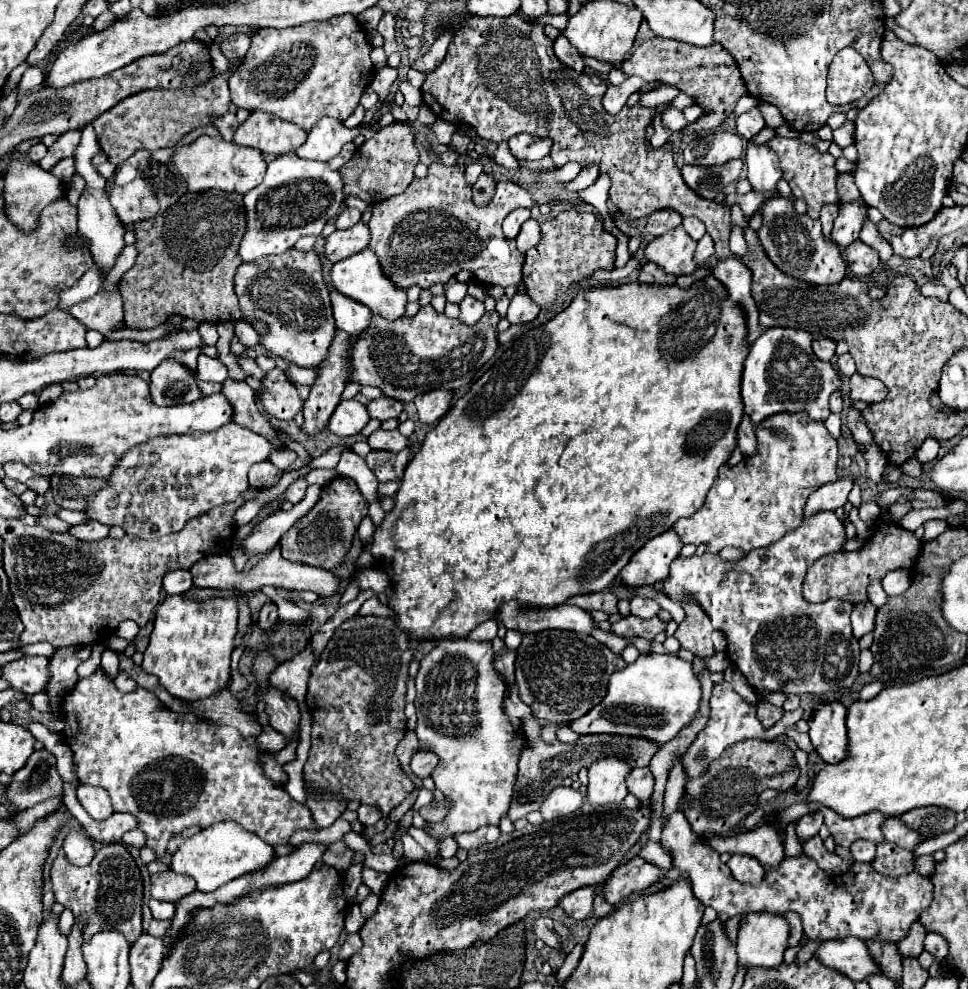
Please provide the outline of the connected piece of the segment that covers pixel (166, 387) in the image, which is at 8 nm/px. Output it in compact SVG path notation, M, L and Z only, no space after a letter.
M163 361L151 373L151 399L155 405L183 405L201 397L197 383L183 365Z

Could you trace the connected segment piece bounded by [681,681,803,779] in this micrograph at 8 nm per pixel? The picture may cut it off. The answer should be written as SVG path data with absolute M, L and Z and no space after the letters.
M723 681L723 683L719 683L719 685L713 687L711 699L709 699L709 707L711 707L711 713L709 713L709 721L707 721L705 729L697 733L695 741L687 747L687 751L681 757L683 769L685 769L685 773L687 773L689 779L705 775L707 767L711 765L711 761L719 759L719 755L729 745L733 745L737 741L743 741L743 739L765 739L765 741L773 741L773 739L785 735L785 731L791 729L801 719L801 715L803 715L801 707L797 711L785 711L785 715L783 715L783 719L779 723L775 723L773 727L763 727L759 723L759 719L757 719L755 709L741 695L737 695L733 691L731 683L727 683L727 681Z

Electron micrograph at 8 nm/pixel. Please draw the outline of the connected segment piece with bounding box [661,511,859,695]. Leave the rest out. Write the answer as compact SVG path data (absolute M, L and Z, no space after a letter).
M823 511L803 521L795 531L789 531L777 543L749 551L737 563L727 563L719 555L677 557L671 563L669 579L663 581L661 591L673 601L681 601L685 597L695 599L705 609L713 627L723 631L727 637L727 657L747 677L749 685L755 691L765 689L797 695L821 695L827 691L849 689L857 677L859 663L859 643L851 633L849 623L849 613L853 605L841 599L829 599L825 603L807 603L801 591L801 581L805 579L809 565L813 565L823 555L843 551L845 541L845 525L837 519L835 513Z

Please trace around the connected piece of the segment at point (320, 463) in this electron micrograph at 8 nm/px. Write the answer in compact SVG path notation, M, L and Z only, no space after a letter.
M335 445L335 447L331 447L329 451L325 451L323 455L319 455L317 459L313 459L311 467L335 469L335 465L339 463L339 457L341 457L341 453L343 453L343 451L347 451L347 449L351 449L351 447L349 447L349 445Z

